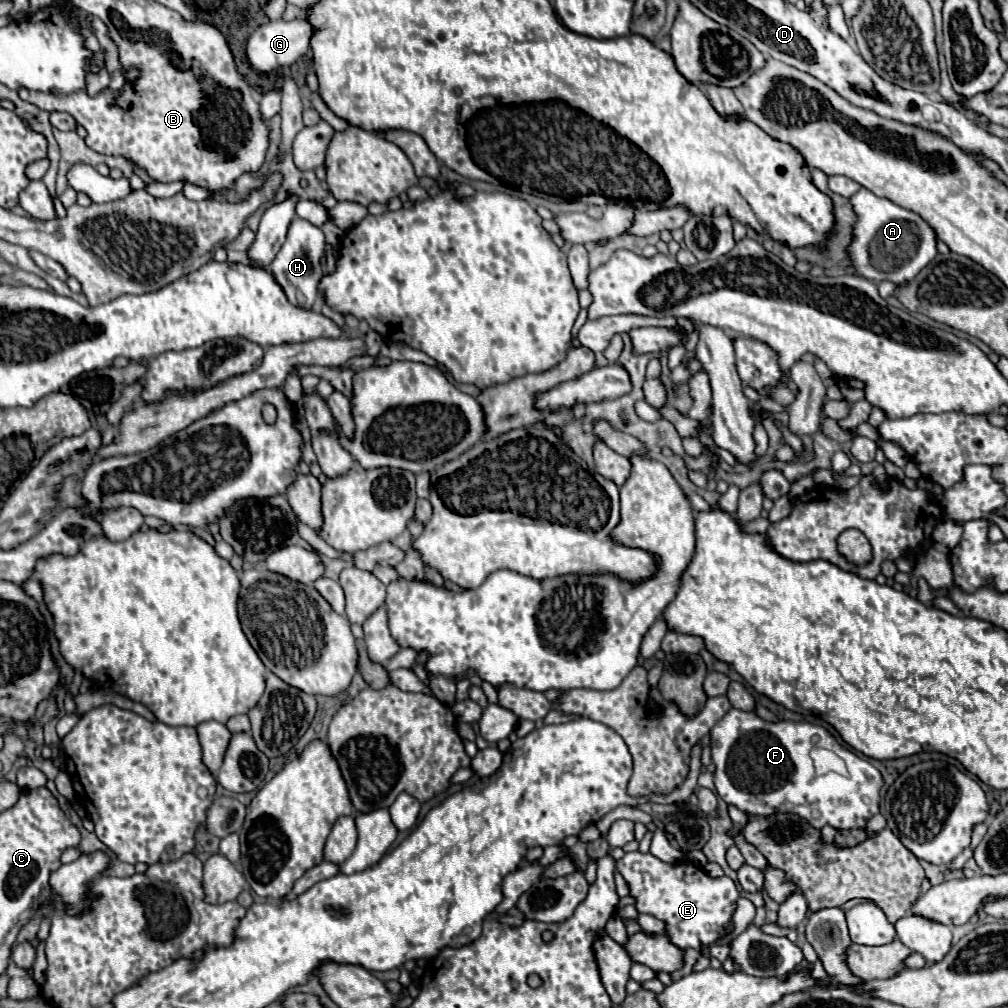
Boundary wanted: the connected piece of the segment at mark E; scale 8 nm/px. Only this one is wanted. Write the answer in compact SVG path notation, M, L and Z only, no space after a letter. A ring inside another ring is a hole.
M626 852L616 862L618 872L630 886L630 894L636 898L636 908L642 914L656 916L666 922L668 938L682 950L702 948L722 938L724 924L732 920L734 902L740 896L736 884L728 878L710 878L702 868L692 862L666 864L650 852Z

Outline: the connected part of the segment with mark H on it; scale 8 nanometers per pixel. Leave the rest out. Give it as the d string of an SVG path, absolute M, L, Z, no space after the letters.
M298 216L290 222L286 242L282 244L280 252L276 254L270 272L276 278L276 282L282 286L286 298L294 306L300 306L306 310L310 310L314 306L314 300L318 298L318 282L322 278L320 258L324 254L324 246L326 246L326 240L324 240L324 234L318 226L314 226L308 220L302 220Z

